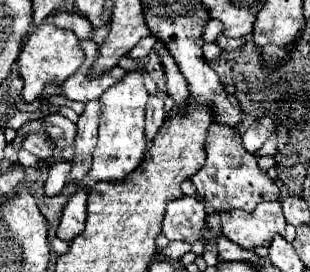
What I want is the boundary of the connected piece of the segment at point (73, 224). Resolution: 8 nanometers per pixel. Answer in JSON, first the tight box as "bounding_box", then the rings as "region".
{"bounding_box":[57,186,87,240],"region":[[[79,186],[77,192],[73,192],[63,208],[61,214],[61,222],[57,228],[57,236],[61,240],[71,240],[73,236],[77,236],[77,232],[81,232],[83,224],[85,224],[85,204],[87,204],[87,188]]]}

